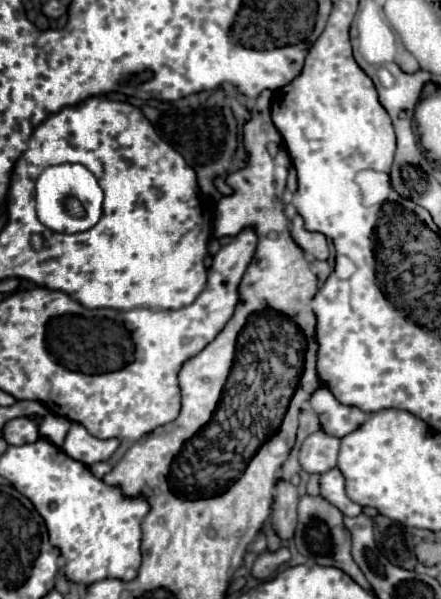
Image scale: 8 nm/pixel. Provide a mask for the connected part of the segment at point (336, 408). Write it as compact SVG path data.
M319 387L311 395L309 403L319 417L321 431L325 431L327 435L337 435L337 439L345 437L367 419L367 415L361 409L337 403L337 399L331 395L327 387Z

